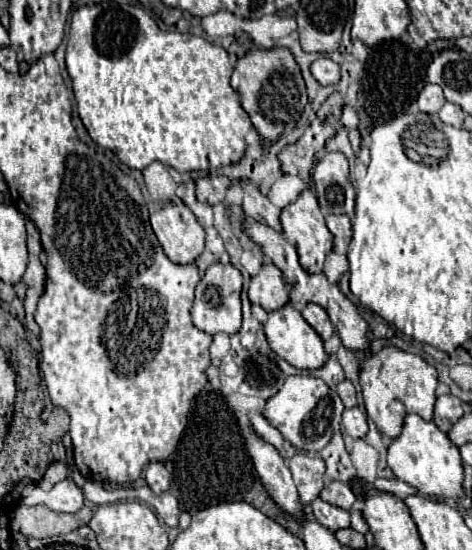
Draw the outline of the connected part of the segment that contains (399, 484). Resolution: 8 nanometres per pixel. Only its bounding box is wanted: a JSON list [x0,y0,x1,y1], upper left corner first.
[375,479,419,499]

